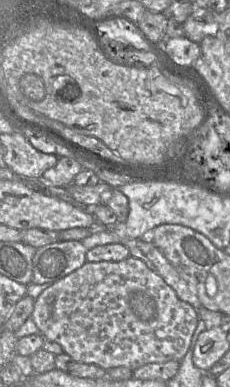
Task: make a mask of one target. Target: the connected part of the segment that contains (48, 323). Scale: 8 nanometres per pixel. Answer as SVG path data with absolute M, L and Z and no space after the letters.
M132 255L119 262L86 262L52 283L35 299L31 318L40 334L60 344L74 362L96 364L105 370L122 366L132 371L148 363L181 361L199 321L190 304L179 299L160 275Z

